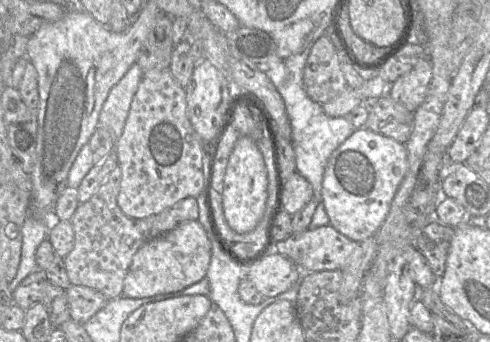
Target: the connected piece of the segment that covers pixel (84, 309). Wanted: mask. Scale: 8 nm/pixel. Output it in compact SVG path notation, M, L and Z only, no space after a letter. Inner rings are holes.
M70 285L66 289L71 320L84 324L94 316L108 299L98 290L87 286Z

